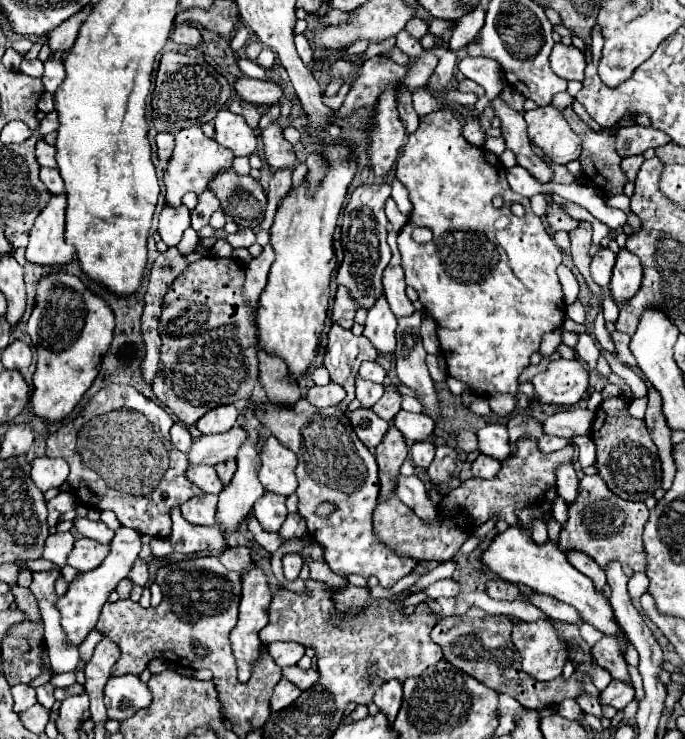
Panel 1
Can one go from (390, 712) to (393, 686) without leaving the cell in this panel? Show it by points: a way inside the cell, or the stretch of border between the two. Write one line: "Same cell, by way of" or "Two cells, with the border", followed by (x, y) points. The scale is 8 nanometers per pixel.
Same cell, by way of (385, 703)

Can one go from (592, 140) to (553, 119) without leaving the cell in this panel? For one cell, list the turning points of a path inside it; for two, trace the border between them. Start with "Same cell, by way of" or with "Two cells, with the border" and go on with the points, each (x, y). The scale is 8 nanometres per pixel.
Two cells, with the border (562, 111), (565, 120), (567, 120), (573, 132), (582, 142), (582, 152), (578, 160)

